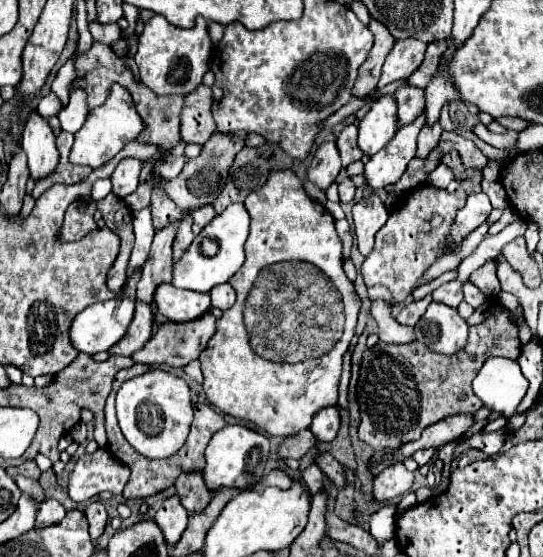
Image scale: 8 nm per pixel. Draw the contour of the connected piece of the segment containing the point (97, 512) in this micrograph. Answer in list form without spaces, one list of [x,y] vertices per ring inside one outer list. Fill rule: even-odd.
[[[94,501],[86,507],[86,517],[88,517],[88,523],[90,523],[90,537],[92,541],[96,541],[102,531],[104,531],[104,525],[106,525],[106,509],[100,501]]]

